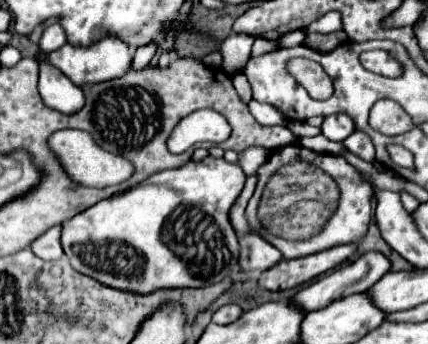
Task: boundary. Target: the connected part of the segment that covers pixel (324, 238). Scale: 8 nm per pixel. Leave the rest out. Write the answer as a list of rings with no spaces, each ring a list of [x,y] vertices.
[[[290,145],[290,147],[276,149],[274,153],[270,153],[268,161],[258,169],[258,173],[256,173],[256,175],[258,175],[256,191],[254,191],[252,199],[250,199],[248,209],[246,209],[246,219],[248,219],[250,227],[252,227],[256,233],[260,233],[266,241],[272,241],[272,237],[270,237],[264,229],[260,229],[260,223],[258,223],[258,219],[256,219],[256,207],[258,207],[258,199],[260,199],[260,195],[262,195],[262,187],[264,187],[264,183],[268,181],[268,177],[270,177],[278,167],[282,167],[282,165],[286,165],[286,163],[290,163],[290,161],[308,161],[308,163],[312,163],[312,165],[324,169],[328,175],[334,177],[334,181],[338,183],[342,195],[340,195],[340,205],[338,205],[334,217],[326,223],[324,231],[320,231],[318,235],[314,235],[314,237],[310,237],[310,239],[306,239],[306,241],[298,241],[298,243],[288,241],[288,243],[282,243],[282,247],[278,247],[278,249],[282,249],[282,251],[286,253],[284,257],[286,257],[286,259],[306,257],[306,255],[312,255],[312,253],[318,253],[318,251],[324,251],[324,249],[330,249],[330,247],[336,247],[336,245],[346,245],[346,243],[354,243],[354,241],[362,239],[362,237],[366,235],[368,225],[370,225],[370,219],[372,219],[372,197],[374,197],[372,185],[370,185],[370,183],[362,177],[362,173],[360,173],[356,167],[352,167],[344,157],[314,153],[314,151],[310,151],[310,149],[304,149],[302,145]]]

